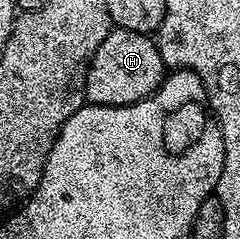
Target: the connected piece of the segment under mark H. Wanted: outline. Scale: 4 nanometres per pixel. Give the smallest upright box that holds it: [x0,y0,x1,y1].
[85,28,164,106]

